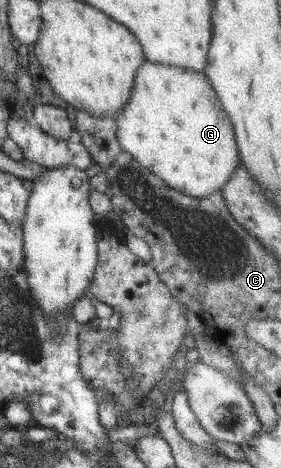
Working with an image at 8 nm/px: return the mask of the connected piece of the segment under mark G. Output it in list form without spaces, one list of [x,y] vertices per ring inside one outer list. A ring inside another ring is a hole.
[[[142,60],[136,68],[132,91],[115,119],[119,146],[142,167],[170,187],[190,197],[204,197],[220,190],[239,162],[233,127],[203,71]]]

